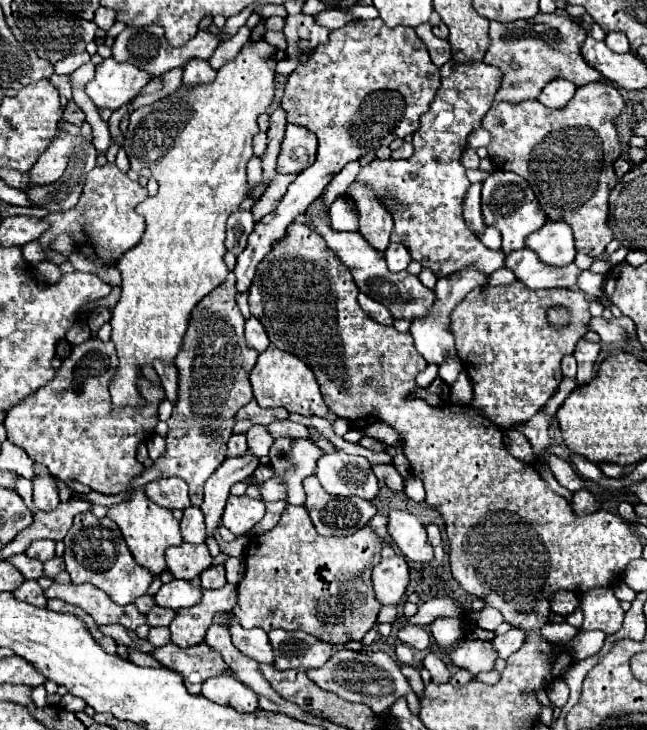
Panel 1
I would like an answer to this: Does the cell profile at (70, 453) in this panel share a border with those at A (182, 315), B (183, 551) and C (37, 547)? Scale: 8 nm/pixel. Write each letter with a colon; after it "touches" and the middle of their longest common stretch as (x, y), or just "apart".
A: touches (138, 386)
B: apart
C: apart

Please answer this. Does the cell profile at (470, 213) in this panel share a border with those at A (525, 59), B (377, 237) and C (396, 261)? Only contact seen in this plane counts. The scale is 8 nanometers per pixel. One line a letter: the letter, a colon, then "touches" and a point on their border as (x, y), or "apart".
A: apart
B: apart
C: apart

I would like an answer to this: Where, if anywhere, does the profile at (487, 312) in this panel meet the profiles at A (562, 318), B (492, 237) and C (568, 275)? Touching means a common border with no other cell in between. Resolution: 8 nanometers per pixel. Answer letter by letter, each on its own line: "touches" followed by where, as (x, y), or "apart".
A: touches (564, 325)
B: apart
C: touches (543, 288)

